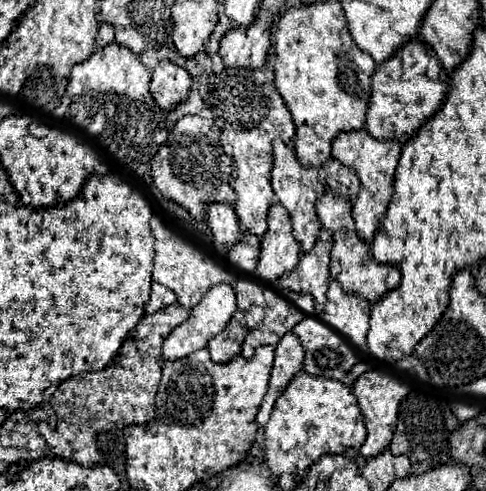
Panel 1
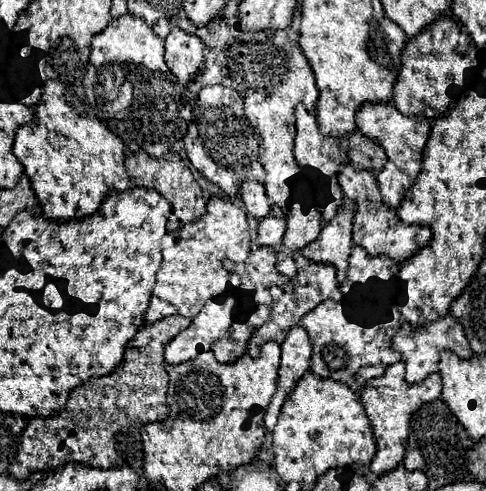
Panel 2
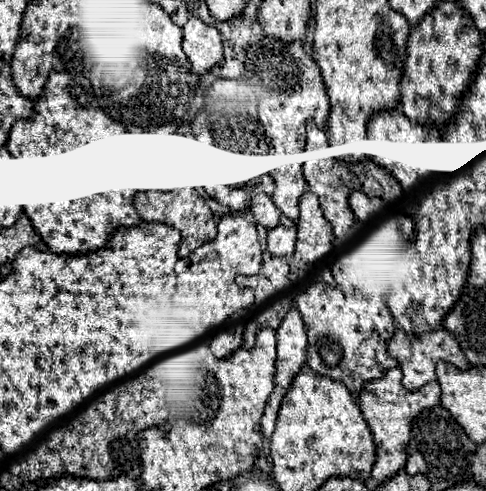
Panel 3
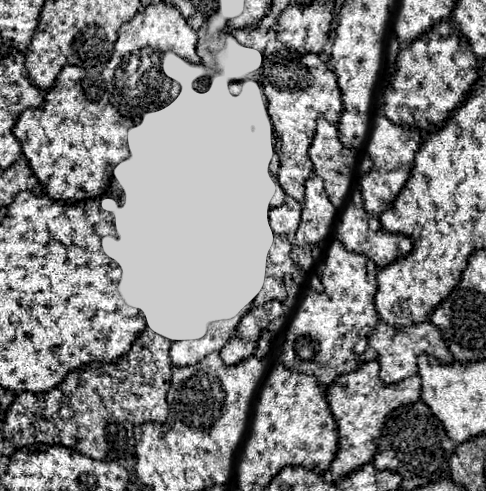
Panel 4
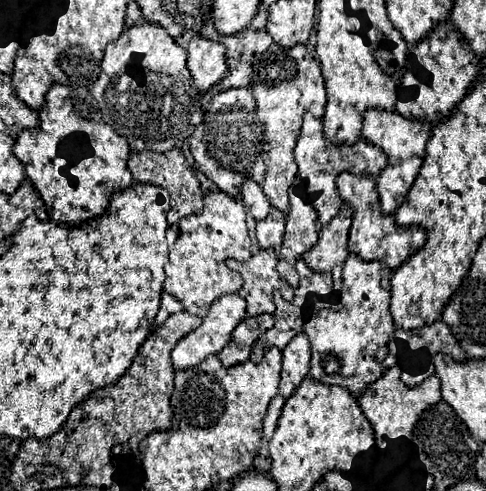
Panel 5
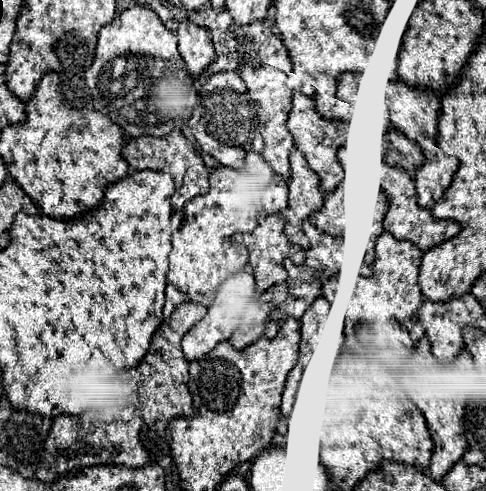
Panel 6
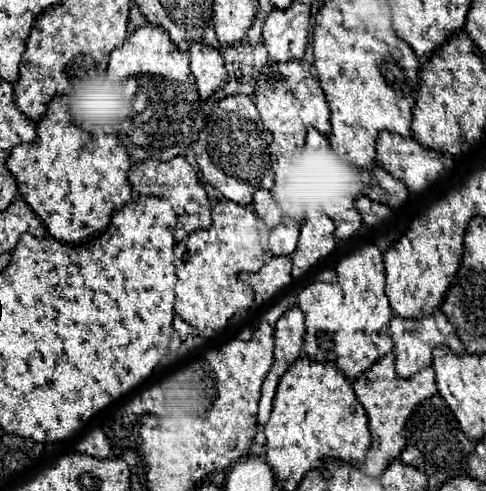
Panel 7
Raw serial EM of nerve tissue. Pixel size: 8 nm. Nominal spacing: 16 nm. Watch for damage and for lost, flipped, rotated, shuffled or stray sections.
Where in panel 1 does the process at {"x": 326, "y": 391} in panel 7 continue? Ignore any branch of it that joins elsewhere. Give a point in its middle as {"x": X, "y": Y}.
{"x": 316, "y": 417}

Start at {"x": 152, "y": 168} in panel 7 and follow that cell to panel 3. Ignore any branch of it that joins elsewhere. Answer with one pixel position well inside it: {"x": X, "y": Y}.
{"x": 182, "y": 209}

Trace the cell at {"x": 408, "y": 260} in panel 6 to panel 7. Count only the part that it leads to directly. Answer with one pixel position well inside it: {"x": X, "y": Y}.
{"x": 348, "y": 322}

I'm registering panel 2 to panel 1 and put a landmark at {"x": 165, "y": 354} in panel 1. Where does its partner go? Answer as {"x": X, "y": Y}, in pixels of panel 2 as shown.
{"x": 168, "y": 358}

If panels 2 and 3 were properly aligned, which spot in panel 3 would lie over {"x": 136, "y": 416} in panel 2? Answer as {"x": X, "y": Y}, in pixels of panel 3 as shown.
{"x": 133, "y": 421}

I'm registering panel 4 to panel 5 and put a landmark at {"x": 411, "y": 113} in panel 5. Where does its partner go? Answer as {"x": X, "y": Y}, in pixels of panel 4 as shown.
{"x": 401, "y": 120}

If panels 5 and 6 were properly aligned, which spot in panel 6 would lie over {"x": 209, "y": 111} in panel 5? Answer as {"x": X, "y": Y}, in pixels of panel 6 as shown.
{"x": 204, "y": 93}

